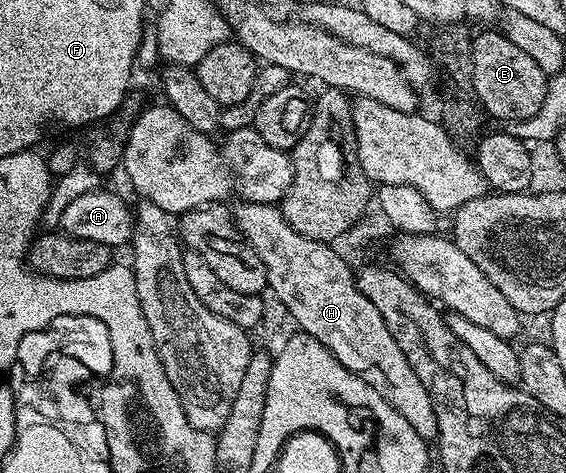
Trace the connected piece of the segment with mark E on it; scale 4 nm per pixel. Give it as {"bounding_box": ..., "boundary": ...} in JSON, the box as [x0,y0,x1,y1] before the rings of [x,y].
{"bounding_box":[469,28,548,124],"boundary":[[[486,28],[483,34],[475,33],[470,39],[472,48],[472,80],[469,85],[474,89],[473,97],[487,115],[499,118],[502,122],[517,124],[536,116],[540,104],[544,104],[548,76],[535,64],[532,56],[516,48],[505,33],[498,34],[494,28]]]}

